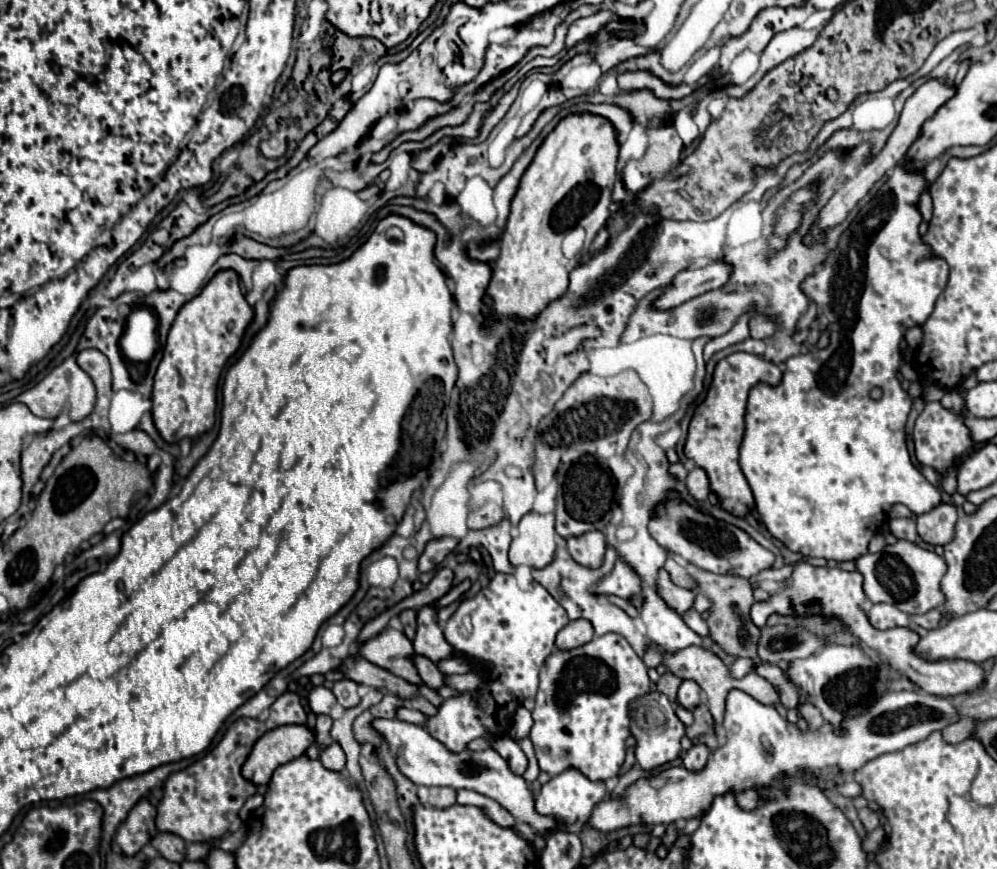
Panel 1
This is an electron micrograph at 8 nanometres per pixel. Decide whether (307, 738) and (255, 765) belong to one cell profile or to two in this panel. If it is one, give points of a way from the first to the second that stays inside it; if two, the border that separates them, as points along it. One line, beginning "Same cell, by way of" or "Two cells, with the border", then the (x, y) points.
Same cell, by way of (274, 739)

